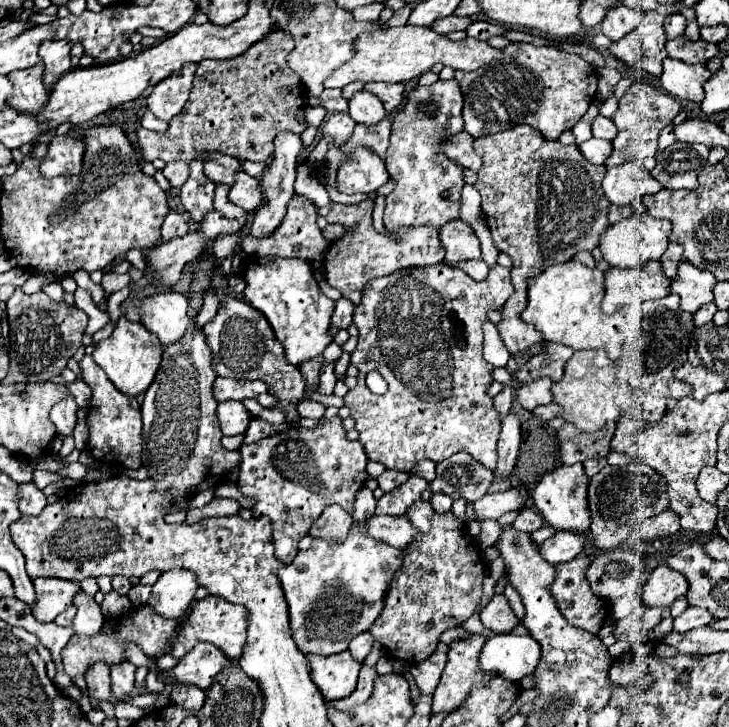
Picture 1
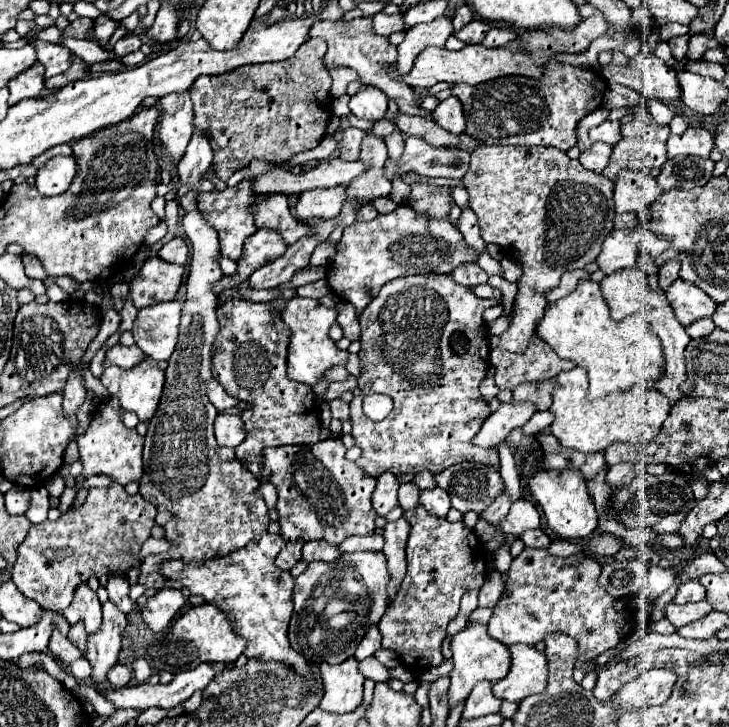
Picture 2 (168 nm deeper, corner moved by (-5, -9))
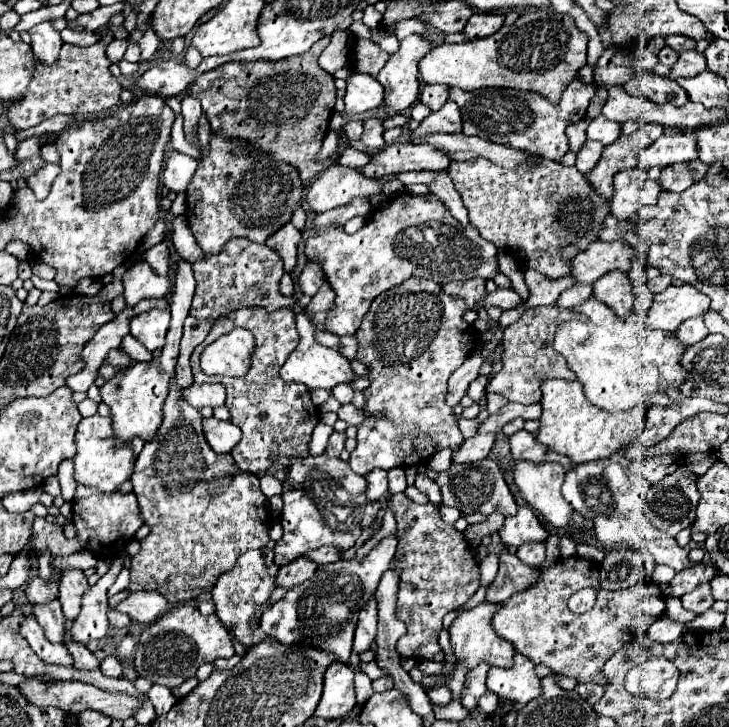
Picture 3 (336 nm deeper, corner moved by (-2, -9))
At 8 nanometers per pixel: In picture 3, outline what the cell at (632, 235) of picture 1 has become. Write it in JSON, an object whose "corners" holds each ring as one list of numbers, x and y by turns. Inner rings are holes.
{"corners":[[594,241,586,251,578,253,572,265,572,275,578,283,594,283,602,275,620,269,624,273,630,271,634,257,634,247,626,241]]}

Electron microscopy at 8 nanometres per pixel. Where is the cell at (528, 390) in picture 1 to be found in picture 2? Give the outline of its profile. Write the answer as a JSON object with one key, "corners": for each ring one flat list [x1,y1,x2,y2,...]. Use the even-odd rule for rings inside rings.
{"corners":[[505,403,505,405,501,405,493,415,489,415,483,421,481,431,473,437,473,445,497,449,501,445,501,441,505,441,507,435,515,427,521,427,523,423,529,421,533,411,535,409,529,403]]}

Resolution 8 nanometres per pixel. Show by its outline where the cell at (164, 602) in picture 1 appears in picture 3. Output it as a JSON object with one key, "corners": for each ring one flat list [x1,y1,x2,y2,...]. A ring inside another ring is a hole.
{"corners":[[142,591,142,593,130,593,130,597,124,599,118,605,118,609,128,613,132,621,152,625,170,609,170,603,166,597,162,597,162,593]]}

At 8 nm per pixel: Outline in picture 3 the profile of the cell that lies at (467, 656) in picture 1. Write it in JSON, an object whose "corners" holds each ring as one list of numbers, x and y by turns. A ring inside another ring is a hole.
{"corners":[[480,603,470,611,460,613,454,623,450,625,450,643,456,655,456,661,462,663,466,669,474,669,480,663,488,663,490,667,512,667,514,665,514,647,500,639,492,629,492,613,496,613,498,605,492,603]]}

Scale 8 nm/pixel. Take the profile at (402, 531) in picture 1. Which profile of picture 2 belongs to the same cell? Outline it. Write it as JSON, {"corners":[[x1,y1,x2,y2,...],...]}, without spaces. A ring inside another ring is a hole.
{"corners":[[371,533,365,537,347,537,339,545,339,549,343,553,349,553,349,551,381,551,383,549,383,537,377,533]]}

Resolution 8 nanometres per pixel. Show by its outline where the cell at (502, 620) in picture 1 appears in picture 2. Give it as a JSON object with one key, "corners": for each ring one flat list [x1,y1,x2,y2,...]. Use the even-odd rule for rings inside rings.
{"corners":[[525,547,519,557,515,557,509,569,509,579,505,583,505,593,499,597,499,603,493,607,493,617,489,621,489,635,503,645,515,645,525,643,535,647,545,639,547,633,565,633,577,641,577,663,575,667,581,669,585,675,597,669,595,657,603,651,619,645,623,639,627,639,633,631,643,631,649,621,651,613,655,609,655,599,647,593,639,593,633,599,615,599,605,589,599,587,597,579,601,575,601,565,587,555,577,557,553,557,547,549,529,549]]}

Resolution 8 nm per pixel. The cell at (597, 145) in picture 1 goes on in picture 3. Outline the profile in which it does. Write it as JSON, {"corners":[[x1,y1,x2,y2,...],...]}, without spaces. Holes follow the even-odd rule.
{"corners":[[586,141,582,151,578,151,578,159,576,159,578,171,590,173,602,157,602,149,604,149,604,145,600,141]]}

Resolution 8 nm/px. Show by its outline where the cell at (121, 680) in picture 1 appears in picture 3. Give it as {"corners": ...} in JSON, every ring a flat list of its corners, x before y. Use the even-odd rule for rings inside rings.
{"corners":[[106,657,102,663,100,663,100,671,106,675,106,677,122,677,122,671,124,671,124,665,114,657]]}

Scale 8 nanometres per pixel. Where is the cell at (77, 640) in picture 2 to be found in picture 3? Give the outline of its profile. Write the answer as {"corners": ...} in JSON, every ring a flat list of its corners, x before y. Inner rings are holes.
{"corners":[[70,629,66,631,66,637,68,637,66,647,68,647,70,655,74,657,74,667,76,667,76,669,96,669,96,667,100,667,98,659,92,655,92,651,72,639,72,631,70,631]]}

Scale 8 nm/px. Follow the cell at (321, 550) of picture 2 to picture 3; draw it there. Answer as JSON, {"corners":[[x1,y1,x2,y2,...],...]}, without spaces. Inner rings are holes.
{"corners":[[298,557,292,563,280,567,276,585,284,585,284,587,292,589,294,585,298,585,298,583,306,581,308,577,312,577,316,573,316,569,318,569,318,563,314,563,308,557]]}

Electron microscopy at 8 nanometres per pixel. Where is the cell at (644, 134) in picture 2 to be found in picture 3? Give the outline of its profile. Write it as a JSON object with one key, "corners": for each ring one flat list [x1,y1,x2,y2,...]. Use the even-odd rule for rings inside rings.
{"corners":[[640,127,638,131,630,133,630,135,620,135,618,141,614,141,612,145,604,147,602,159,598,161,598,165,586,175,588,181,594,185,594,189,598,189,606,199,612,199,612,177,618,171,624,169,634,169,638,167,638,157,640,153,652,145,652,139,646,135,644,127]]}

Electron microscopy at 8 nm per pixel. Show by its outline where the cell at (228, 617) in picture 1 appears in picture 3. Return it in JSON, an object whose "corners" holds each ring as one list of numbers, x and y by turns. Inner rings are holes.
{"corners":[[180,605,180,615,164,615,154,625,148,625,136,645,134,665,140,677,152,683,166,685,170,689,182,685,192,677,202,663,212,663,220,657,230,659,234,645,228,629,218,621,216,615,202,615,194,605]]}

